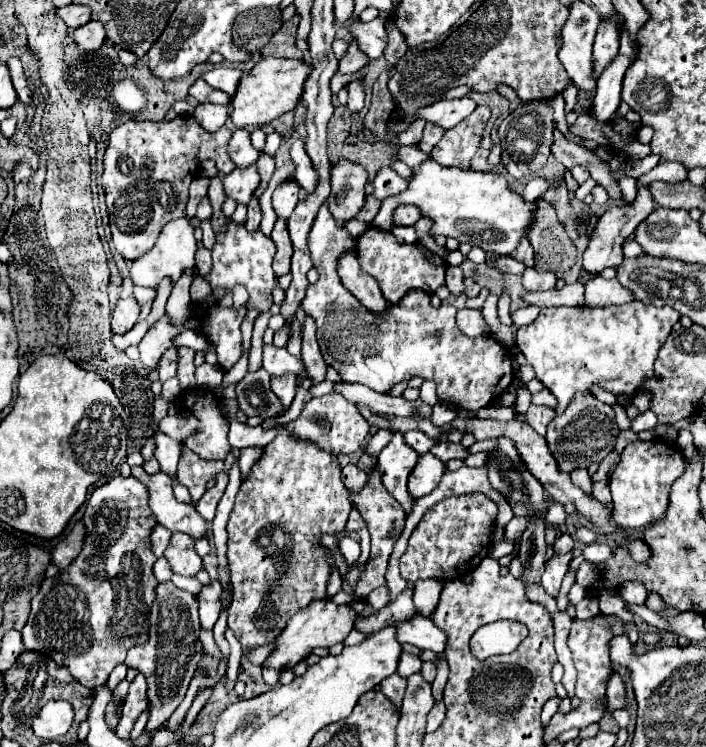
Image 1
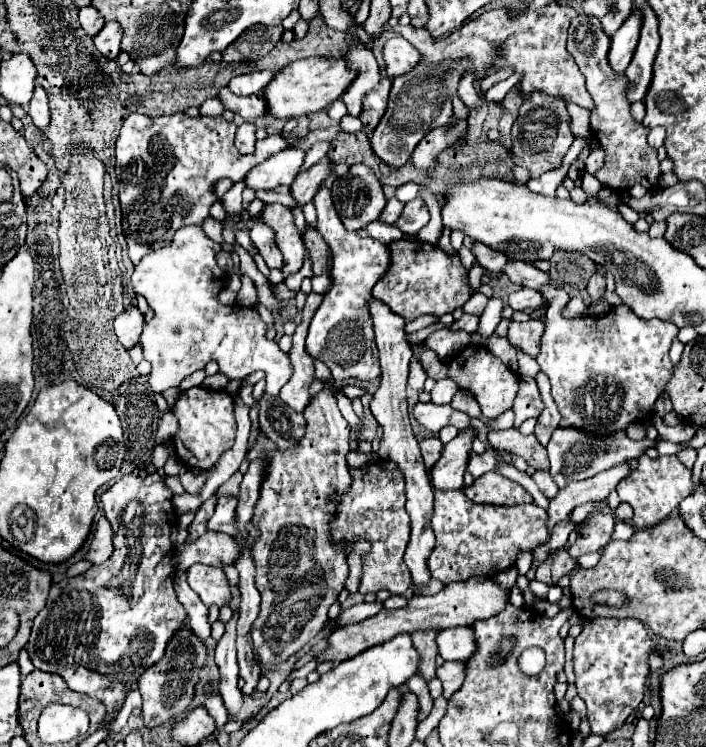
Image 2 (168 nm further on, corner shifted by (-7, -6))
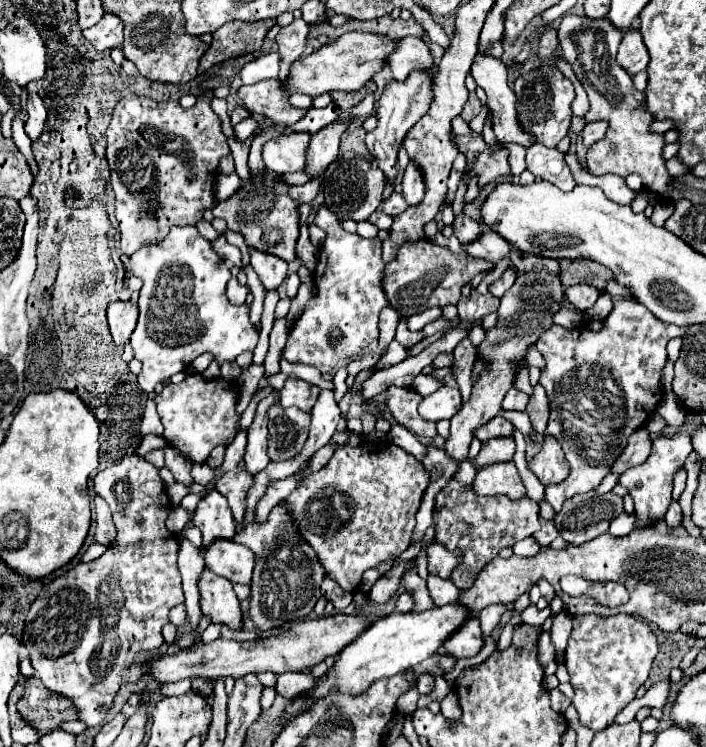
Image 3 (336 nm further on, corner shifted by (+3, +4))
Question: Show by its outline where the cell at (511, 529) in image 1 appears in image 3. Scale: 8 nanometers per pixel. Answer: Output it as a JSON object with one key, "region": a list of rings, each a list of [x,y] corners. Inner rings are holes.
{"region":[[[640,428],[636,430],[630,440],[628,440],[628,446],[624,448],[622,456],[616,460],[616,464],[612,466],[612,472],[614,474],[620,474],[620,472],[626,472],[628,468],[632,466],[638,466],[642,464],[648,454],[650,454],[650,448],[652,448],[652,438],[650,438],[650,432],[646,428]]]}

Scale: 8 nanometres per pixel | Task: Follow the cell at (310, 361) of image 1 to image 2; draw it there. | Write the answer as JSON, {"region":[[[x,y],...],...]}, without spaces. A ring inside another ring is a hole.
{"region":[[[332,378],[328,380],[322,380],[324,388],[310,400],[310,406],[306,406],[304,410],[304,418],[306,418],[306,434],[298,440],[298,444],[290,450],[276,450],[270,458],[268,458],[268,464],[264,468],[264,478],[262,478],[262,486],[260,486],[260,498],[254,506],[254,518],[252,518],[252,524],[260,530],[260,536],[254,540],[252,544],[252,558],[254,558],[254,566],[256,566],[256,586],[258,586],[258,592],[262,596],[262,602],[260,602],[260,614],[258,618],[254,620],[252,628],[250,628],[250,640],[252,640],[252,648],[254,648],[254,654],[258,656],[260,664],[266,666],[266,668],[276,668],[280,662],[288,660],[292,654],[296,654],[308,640],[312,640],[320,630],[322,626],[326,624],[328,620],[328,608],[332,606],[332,602],[336,602],[338,594],[344,590],[344,582],[348,578],[348,564],[346,564],[346,552],[344,552],[344,546],[338,548],[338,544],[332,542],[332,534],[330,534],[330,522],[334,520],[334,514],[340,506],[340,498],[344,494],[350,492],[350,484],[352,484],[352,476],[350,476],[350,466],[346,462],[346,454],[350,452],[350,428],[348,428],[348,422],[342,418],[338,406],[336,406],[336,384]]]}

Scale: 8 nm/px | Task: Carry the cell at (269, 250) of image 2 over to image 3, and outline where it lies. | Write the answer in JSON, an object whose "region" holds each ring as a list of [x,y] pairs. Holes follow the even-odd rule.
{"region":[[[250,252],[250,264],[256,270],[256,274],[262,280],[262,286],[266,290],[278,290],[280,284],[288,276],[288,264],[276,256],[264,254],[264,252]]]}

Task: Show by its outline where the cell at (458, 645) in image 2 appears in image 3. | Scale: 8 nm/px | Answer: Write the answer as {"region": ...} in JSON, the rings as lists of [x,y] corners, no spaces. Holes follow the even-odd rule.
{"region":[[[468,618],[466,624],[464,624],[458,632],[454,632],[454,634],[446,640],[446,644],[444,644],[444,648],[446,648],[450,654],[454,654],[456,658],[476,656],[476,654],[482,650],[482,646],[484,646],[484,636],[482,636],[478,618],[472,618],[472,620]]]}

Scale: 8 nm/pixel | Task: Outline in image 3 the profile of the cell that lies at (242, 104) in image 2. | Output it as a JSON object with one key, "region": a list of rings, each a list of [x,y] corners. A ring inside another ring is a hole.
{"region":[[[264,80],[242,86],[238,90],[238,96],[250,112],[260,112],[278,124],[282,122],[292,126],[308,112],[308,108],[294,108],[290,104],[288,94],[284,92],[284,84],[280,80]]]}

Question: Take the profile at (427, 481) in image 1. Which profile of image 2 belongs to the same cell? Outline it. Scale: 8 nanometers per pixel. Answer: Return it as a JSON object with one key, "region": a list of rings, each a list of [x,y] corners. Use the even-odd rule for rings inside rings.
{"region":[[[464,432],[444,446],[440,460],[432,466],[428,474],[434,490],[460,490],[464,486],[462,476],[466,472],[470,444],[472,444],[472,434]]]}

